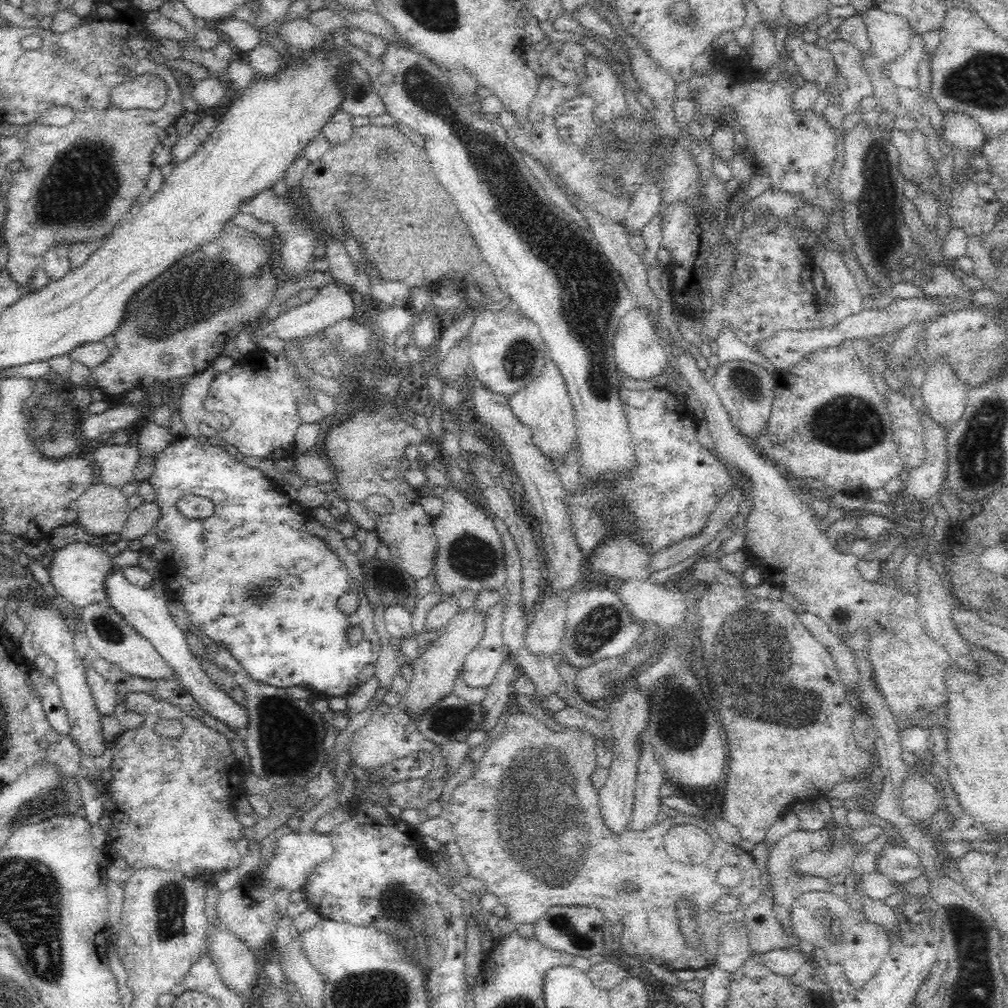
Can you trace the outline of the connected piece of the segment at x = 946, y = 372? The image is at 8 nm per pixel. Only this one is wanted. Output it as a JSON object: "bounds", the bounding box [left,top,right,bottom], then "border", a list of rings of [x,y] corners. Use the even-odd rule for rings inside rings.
{"bounds":[920,359,967,431],"border":[[[946,359],[935,361],[935,364],[926,370],[920,389],[930,417],[948,431],[965,414],[967,385],[958,381],[953,366],[946,363]]]}

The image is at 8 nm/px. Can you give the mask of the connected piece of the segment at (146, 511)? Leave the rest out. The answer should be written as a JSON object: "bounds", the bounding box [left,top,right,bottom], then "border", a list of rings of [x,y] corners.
{"bounds":[119,501,160,541],"border":[[[156,501],[142,503],[137,509],[130,510],[126,524],[119,530],[121,539],[126,541],[141,539],[148,532],[154,531],[160,509]]]}

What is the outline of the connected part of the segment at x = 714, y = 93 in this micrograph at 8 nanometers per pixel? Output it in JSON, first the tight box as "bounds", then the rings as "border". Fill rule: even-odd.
{"bounds":[687,47,843,216],"border":[[[712,47],[708,48],[706,53],[710,55],[712,68],[706,70],[704,74],[692,71],[692,75],[687,82],[690,90],[695,93],[695,97],[692,99],[695,101],[698,118],[706,117],[710,114],[710,116],[713,116],[716,127],[728,126],[735,132],[735,135],[740,130],[744,131],[747,137],[745,153],[754,169],[762,169],[764,172],[768,172],[772,187],[790,193],[790,195],[800,201],[819,206],[827,216],[831,216],[833,210],[843,212],[843,200],[839,191],[838,196],[840,197],[836,197],[826,187],[828,183],[827,178],[832,174],[832,166],[834,166],[834,160],[836,160],[837,136],[833,129],[830,128],[830,125],[828,125],[825,115],[823,117],[816,115],[812,111],[813,108],[802,110],[802,112],[796,112],[793,109],[792,97],[798,88],[798,86],[794,86],[796,81],[788,84],[788,80],[780,74],[777,81],[765,83],[762,81],[764,74],[755,70],[755,68],[751,68],[744,60],[744,57],[732,58],[725,55],[724,49],[714,49]],[[722,106],[735,110],[737,123],[728,123],[720,118],[719,109]]]}

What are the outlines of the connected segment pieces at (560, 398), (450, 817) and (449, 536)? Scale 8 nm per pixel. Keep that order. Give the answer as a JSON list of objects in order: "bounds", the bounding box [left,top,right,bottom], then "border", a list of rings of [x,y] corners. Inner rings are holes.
[{"bounds":[510,352,578,467],"border":[[[546,352],[544,369],[538,377],[510,397],[510,409],[514,417],[530,429],[534,444],[544,456],[552,460],[556,467],[564,459],[564,454],[570,448],[574,448],[574,444],[578,442],[575,411],[568,395],[566,382],[548,352]]]},{"bounds":[441,711,763,971],"border":[[[514,711],[507,717],[502,732],[478,762],[474,776],[453,790],[448,805],[442,810],[441,816],[454,828],[454,840],[469,867],[470,875],[480,880],[484,890],[496,896],[499,904],[506,906],[506,917],[517,926],[540,920],[550,907],[556,905],[592,906],[600,909],[605,920],[610,920],[618,929],[620,951],[623,954],[658,957],[664,961],[665,967],[672,970],[696,971],[710,967],[717,958],[720,928],[728,922],[743,921],[746,908],[763,894],[760,870],[754,865],[748,845],[738,847],[723,842],[713,824],[687,814],[668,818],[662,823],[656,822],[644,831],[629,830],[622,835],[610,831],[602,817],[598,790],[591,781],[592,772],[598,769],[594,751],[596,742],[598,740],[591,732],[581,728],[565,728],[562,732],[554,732],[527,712]],[[682,824],[696,825],[712,838],[713,853],[707,862],[682,864],[666,853],[664,836],[670,828]],[[721,866],[736,866],[741,870],[743,880],[738,887],[718,885],[716,872]],[[633,883],[638,885],[638,890],[627,892],[627,885]],[[725,895],[740,900],[737,910],[730,913],[712,910],[712,905]],[[682,896],[686,896],[684,899],[690,901],[690,909],[694,909],[692,917],[696,921],[696,939],[700,941],[698,948],[689,946],[679,929],[676,907]]]},{"bounds":[433,484,506,598],"border":[[[454,484],[453,486],[444,488],[444,496],[443,496],[443,507],[440,511],[440,514],[437,514],[433,517],[433,527],[434,532],[437,538],[437,549],[435,550],[435,554],[437,554],[437,562],[435,564],[435,581],[437,582],[436,590],[439,589],[441,594],[443,594],[442,598],[447,597],[451,598],[452,596],[460,596],[464,590],[472,590],[472,592],[476,592],[479,594],[482,590],[502,590],[504,587],[504,583],[506,582],[506,567],[505,567],[505,548],[498,534],[498,531],[495,529],[494,523],[485,508],[476,507],[469,497],[464,493],[462,488],[458,484]]]}]

